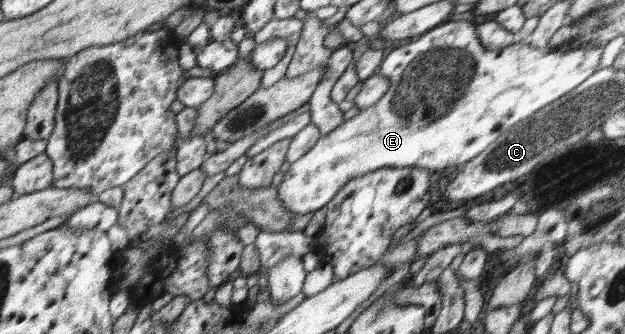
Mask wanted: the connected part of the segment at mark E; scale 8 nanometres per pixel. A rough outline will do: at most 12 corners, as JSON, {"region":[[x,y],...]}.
{"region":[[445,21],[390,89],[279,178],[295,214],[354,177],[480,156],[598,71],[602,46],[499,50]]}

